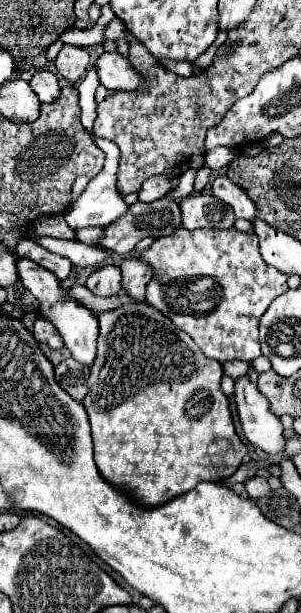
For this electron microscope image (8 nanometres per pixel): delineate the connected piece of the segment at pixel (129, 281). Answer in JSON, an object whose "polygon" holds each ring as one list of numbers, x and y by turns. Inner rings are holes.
{"polygon":[[125,259,121,265,121,289,137,303,145,301,145,287,153,277,153,269,139,259]]}

